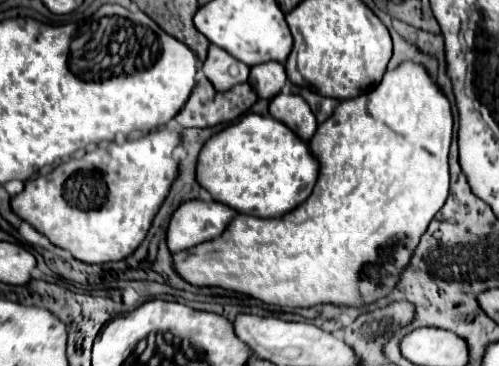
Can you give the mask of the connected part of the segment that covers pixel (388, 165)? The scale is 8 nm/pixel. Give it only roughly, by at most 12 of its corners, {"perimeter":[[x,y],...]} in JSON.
{"perimeter":[[416,62],[342,100],[280,218],[172,254],[280,308],[390,296],[450,188]]}

